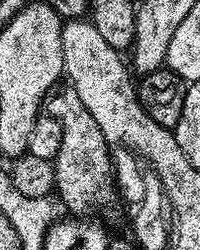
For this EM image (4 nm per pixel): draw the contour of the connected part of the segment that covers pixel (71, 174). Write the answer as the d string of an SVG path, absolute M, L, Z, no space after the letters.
M60 87L47 98L47 116L60 124L60 146L54 162L55 192L63 202L63 208L72 215L96 215L99 209L117 204L117 189L113 180L113 150L102 135L102 127L94 115L78 99L78 91Z

